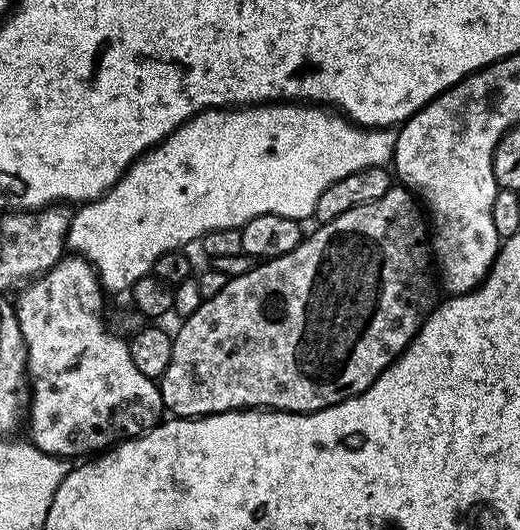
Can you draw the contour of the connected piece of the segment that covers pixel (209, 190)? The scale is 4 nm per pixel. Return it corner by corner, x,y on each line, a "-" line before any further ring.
268,102
253,106
237,106
234,108
216,108
203,110
195,114
188,122
182,122
172,134
164,138
153,150
148,150
138,158
127,171
109,188
105,194
93,202
84,202
71,215
67,245
78,257
81,257
95,269
103,284
104,291
123,290
130,291
131,285
141,280
145,275
155,269
155,261
165,252
170,250
183,250
190,242
198,243
203,235
213,232
217,228
242,228
253,216
276,214
289,216
300,220
310,219
315,213
317,199
321,192
329,188
329,184
337,184
349,172
361,172
361,168
374,166
387,166
395,156
396,131
391,128
364,128
356,126
350,118
336,112
331,108
324,108
319,104
300,104
298,102

